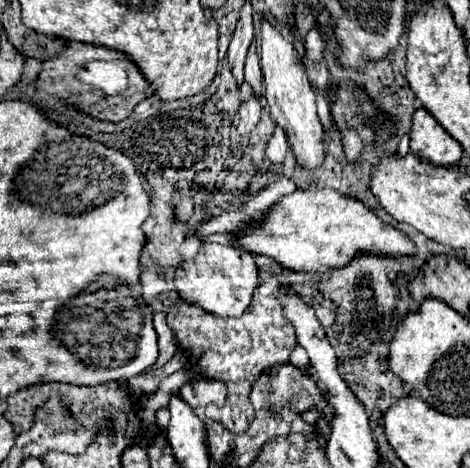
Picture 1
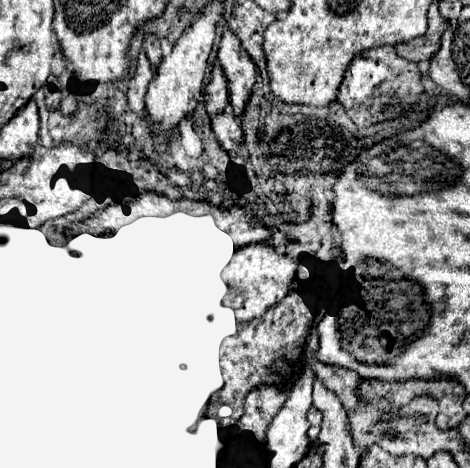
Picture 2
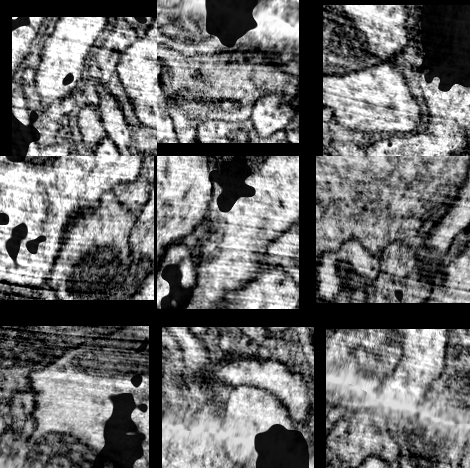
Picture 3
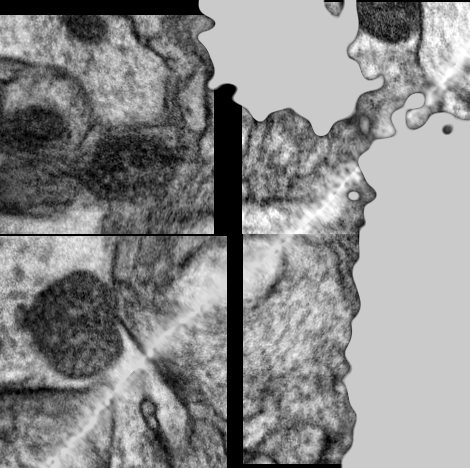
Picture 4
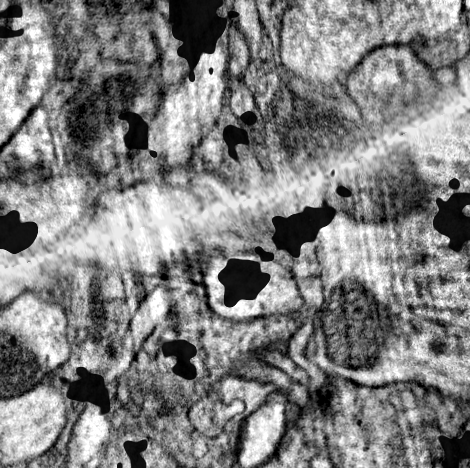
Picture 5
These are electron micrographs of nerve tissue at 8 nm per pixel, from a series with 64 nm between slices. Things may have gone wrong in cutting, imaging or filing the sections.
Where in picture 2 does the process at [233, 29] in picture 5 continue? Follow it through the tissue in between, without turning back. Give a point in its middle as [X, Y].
[217, 93]

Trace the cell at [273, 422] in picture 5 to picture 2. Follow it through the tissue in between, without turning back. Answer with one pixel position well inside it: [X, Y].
[286, 442]

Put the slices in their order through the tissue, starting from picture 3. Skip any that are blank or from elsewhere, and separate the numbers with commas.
3, 4, 2, 1, 5

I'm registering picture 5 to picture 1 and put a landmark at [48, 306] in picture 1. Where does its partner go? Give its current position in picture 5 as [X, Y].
[395, 301]

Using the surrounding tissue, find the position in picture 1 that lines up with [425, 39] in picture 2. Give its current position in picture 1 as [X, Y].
[25, 34]

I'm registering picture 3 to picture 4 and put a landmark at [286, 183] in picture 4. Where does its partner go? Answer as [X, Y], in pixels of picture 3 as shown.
[207, 344]

